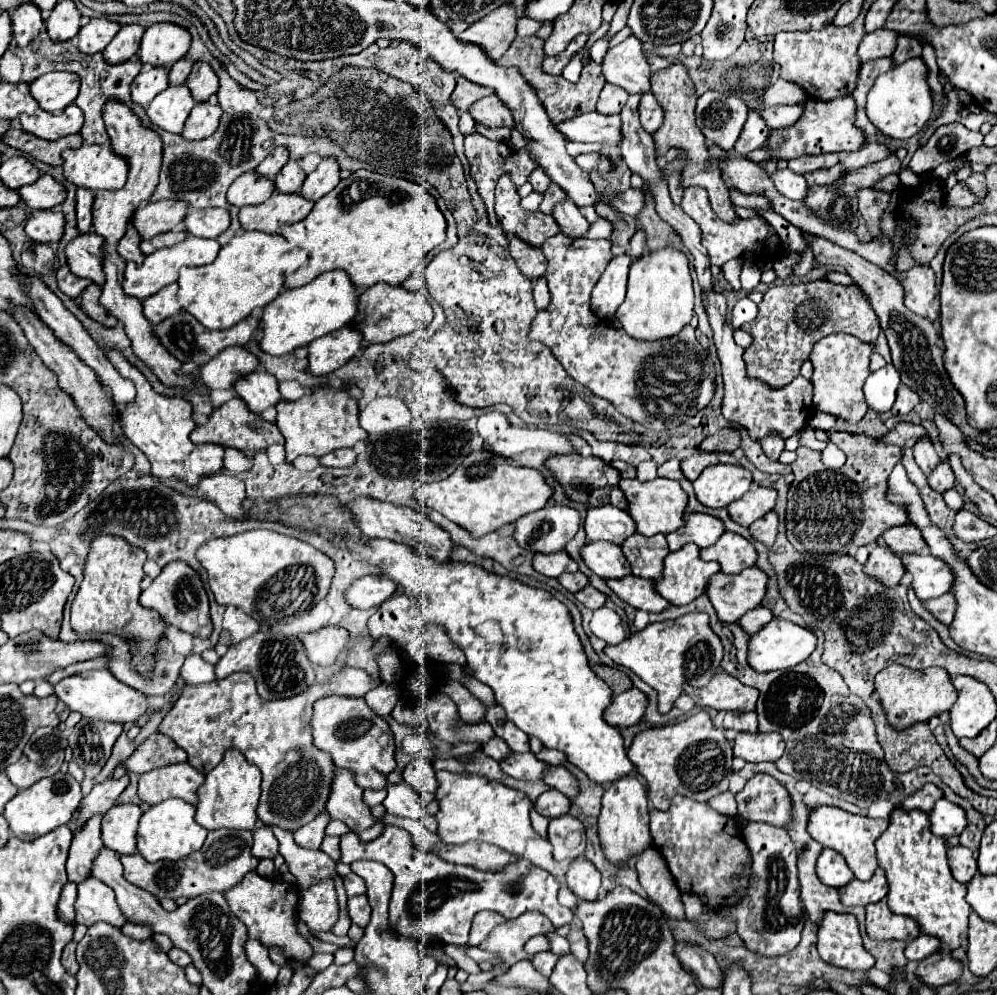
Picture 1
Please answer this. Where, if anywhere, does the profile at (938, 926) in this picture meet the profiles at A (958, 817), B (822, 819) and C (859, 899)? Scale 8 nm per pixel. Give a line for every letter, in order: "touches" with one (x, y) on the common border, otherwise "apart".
A: touches (931, 830)
B: touches (875, 842)
C: touches (886, 879)

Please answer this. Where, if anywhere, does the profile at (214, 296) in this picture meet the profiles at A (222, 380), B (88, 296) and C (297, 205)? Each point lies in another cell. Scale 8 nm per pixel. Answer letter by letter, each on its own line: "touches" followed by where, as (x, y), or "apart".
A: apart
B: apart
C: touches (260, 231)

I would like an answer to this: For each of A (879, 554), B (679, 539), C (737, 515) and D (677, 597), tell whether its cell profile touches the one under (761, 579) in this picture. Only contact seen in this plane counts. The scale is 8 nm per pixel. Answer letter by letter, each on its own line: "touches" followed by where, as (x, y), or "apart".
A: apart
B: apart
C: apart
D: touches (710, 579)

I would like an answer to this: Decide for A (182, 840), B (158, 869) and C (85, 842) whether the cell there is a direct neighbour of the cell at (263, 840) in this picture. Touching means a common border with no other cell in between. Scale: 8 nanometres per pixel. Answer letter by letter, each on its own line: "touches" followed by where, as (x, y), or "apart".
A: apart
B: touches (251, 847)
C: apart

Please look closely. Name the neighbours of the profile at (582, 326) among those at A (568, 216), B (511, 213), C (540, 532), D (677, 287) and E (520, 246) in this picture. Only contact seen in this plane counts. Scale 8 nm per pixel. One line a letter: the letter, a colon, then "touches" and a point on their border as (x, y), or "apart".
A: touches (571, 236)
B: touches (550, 236)
C: apart
D: touches (654, 339)
E: touches (546, 258)

